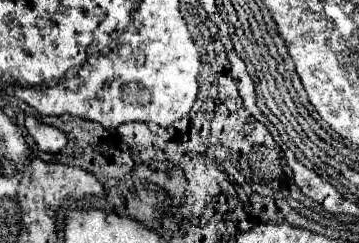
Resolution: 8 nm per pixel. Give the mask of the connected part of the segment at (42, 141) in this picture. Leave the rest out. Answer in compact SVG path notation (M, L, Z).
M35 116L25 118L25 128L27 128L29 136L35 140L37 148L43 152L59 152L67 142L67 138L61 130L57 130L55 126L41 124Z

